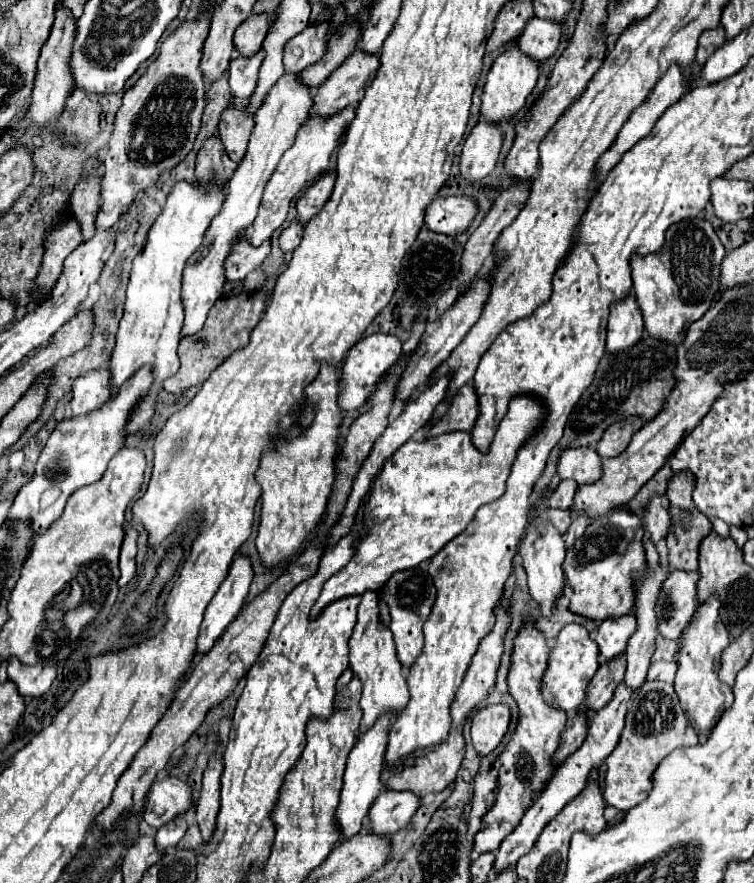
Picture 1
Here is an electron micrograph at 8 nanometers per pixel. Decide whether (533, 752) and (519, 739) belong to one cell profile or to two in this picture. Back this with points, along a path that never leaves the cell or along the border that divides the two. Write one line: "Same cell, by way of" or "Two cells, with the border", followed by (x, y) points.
Same cell, by way of (528, 744)

